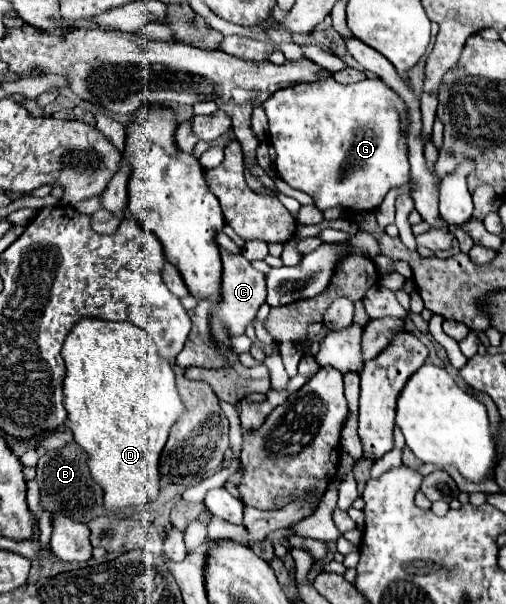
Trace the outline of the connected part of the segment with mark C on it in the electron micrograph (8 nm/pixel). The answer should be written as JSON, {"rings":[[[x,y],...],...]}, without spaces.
{"rings":[[[220,250],[222,254],[222,264],[224,264],[224,274],[222,274],[222,296],[220,302],[216,304],[214,314],[226,324],[228,332],[232,336],[244,334],[246,324],[254,320],[258,308],[266,300],[266,280],[264,274],[252,268],[252,264],[242,256],[242,254],[228,254],[226,250]]]}

